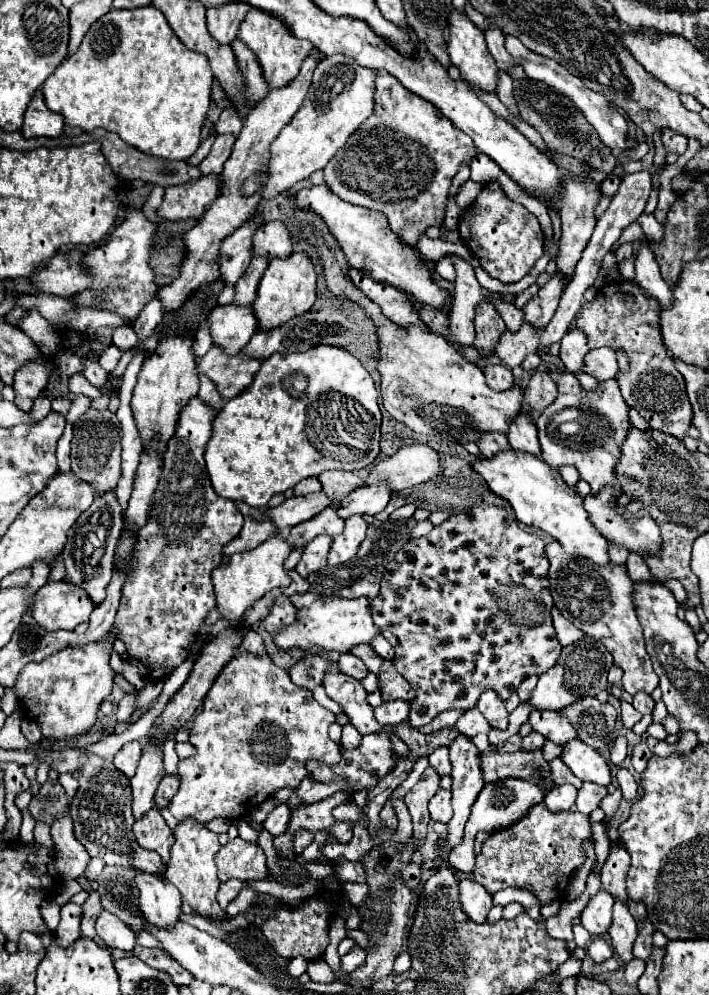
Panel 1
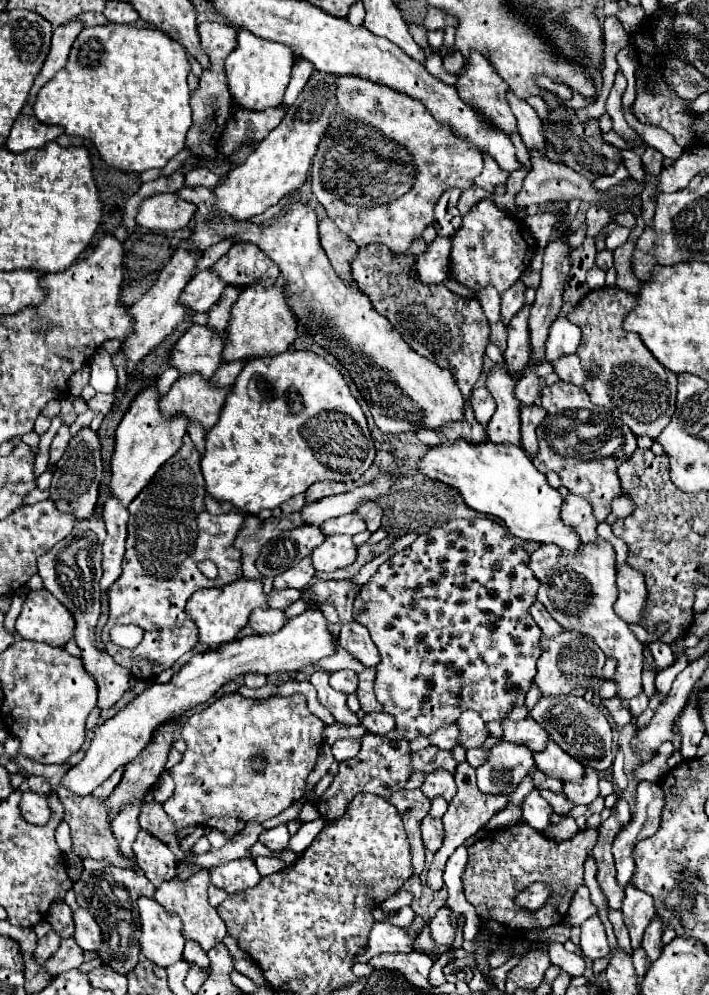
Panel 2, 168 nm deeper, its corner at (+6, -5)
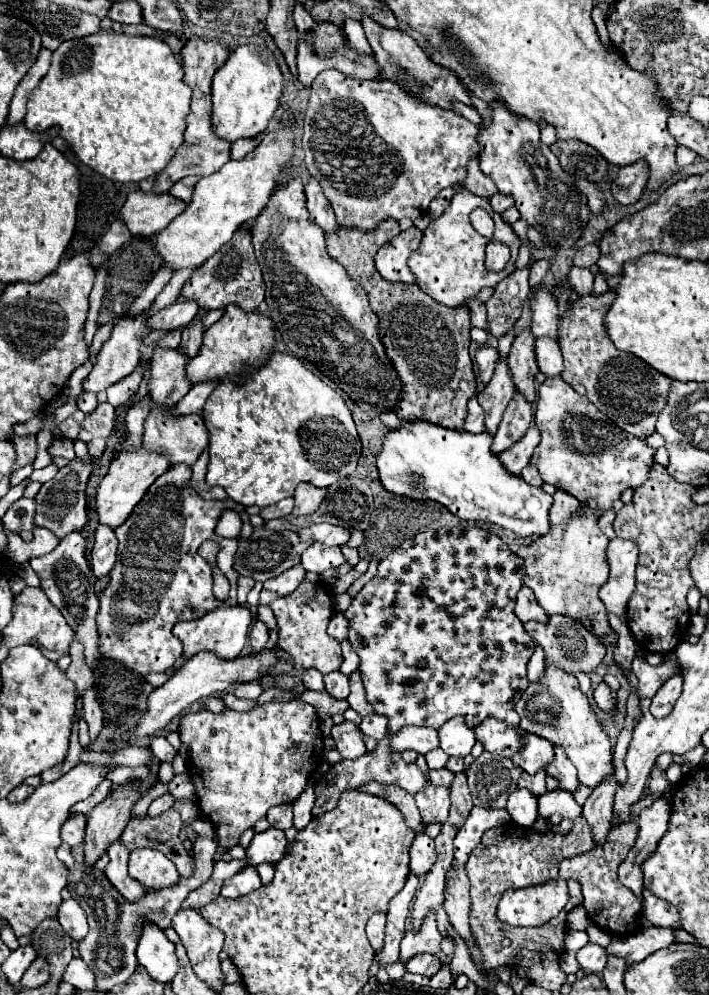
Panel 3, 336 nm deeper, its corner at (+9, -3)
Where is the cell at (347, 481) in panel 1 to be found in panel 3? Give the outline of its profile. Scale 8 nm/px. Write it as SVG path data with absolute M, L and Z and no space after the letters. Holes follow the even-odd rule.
M301 483L297 485L295 493L293 493L293 499L295 499L295 507L291 511L293 517L301 517L301 515L311 515L323 501L327 489L319 489L319 487L313 487L309 483Z

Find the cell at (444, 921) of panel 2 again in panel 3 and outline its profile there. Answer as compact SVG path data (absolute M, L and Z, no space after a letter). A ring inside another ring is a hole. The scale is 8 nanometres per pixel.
M429 953L415 955L415 957L409 959L409 963L407 963L407 971L409 971L409 973L419 973L419 975L425 975L425 977L433 977L439 969L441 969L439 959L437 959L435 955L429 955Z

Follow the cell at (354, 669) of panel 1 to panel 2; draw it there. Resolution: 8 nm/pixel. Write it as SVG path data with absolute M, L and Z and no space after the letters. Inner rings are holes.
M346 669L334 671L334 673L330 675L330 685L332 685L334 689L344 691L344 693L350 695L350 693L354 693L356 687L358 687L358 675L356 675L354 671L346 671Z

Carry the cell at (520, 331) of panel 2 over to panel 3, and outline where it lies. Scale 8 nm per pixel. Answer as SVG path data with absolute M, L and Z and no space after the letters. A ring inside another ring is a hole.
M499 359L497 371L493 375L493 379L487 383L487 387L483 391L477 393L479 405L485 411L485 431L495 437L499 421L509 405L509 401L515 395L515 387L511 381L511 373L507 369L507 363L503 359Z

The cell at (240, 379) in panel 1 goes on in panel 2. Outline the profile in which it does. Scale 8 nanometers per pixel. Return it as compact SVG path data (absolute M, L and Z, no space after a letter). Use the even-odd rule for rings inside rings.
M194 371L176 379L172 389L162 399L162 409L166 415L182 411L188 419L200 421L208 431L218 421L230 391L232 387L212 385L210 379L204 379Z

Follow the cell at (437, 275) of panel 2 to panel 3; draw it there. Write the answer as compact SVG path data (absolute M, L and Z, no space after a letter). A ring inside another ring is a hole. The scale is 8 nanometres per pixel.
M415 227L401 231L393 239L381 245L381 249L375 253L375 267L387 281L403 281L413 283L411 271L407 269L407 257L419 247L423 233Z

